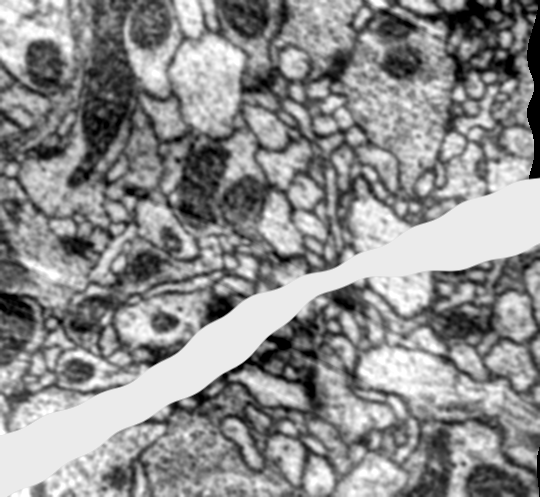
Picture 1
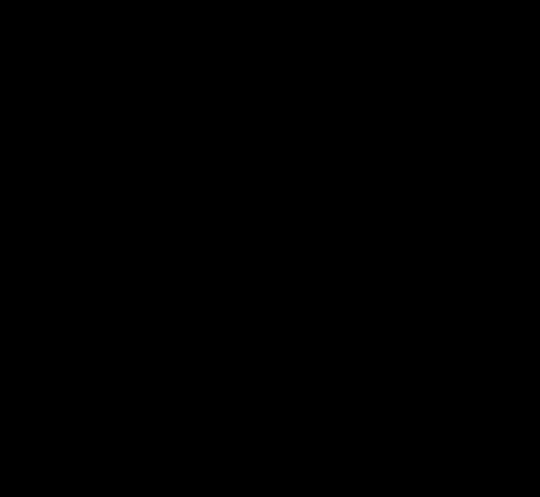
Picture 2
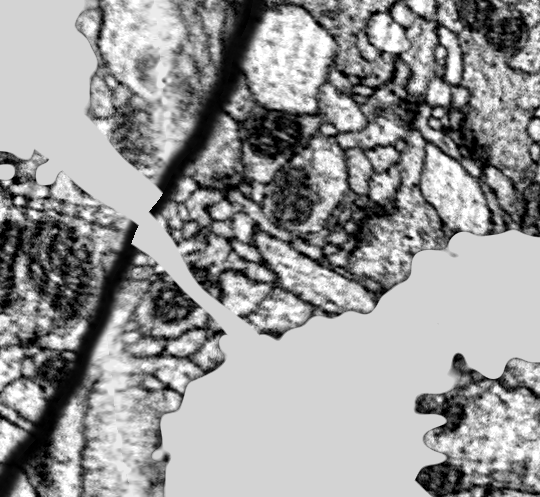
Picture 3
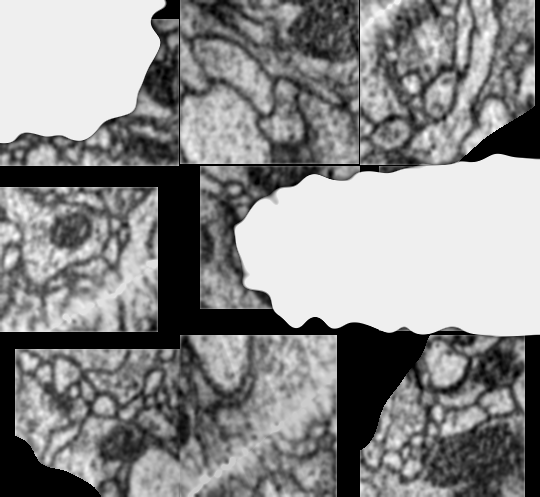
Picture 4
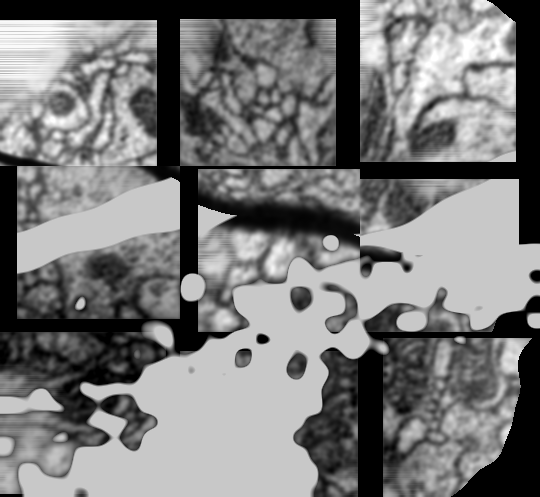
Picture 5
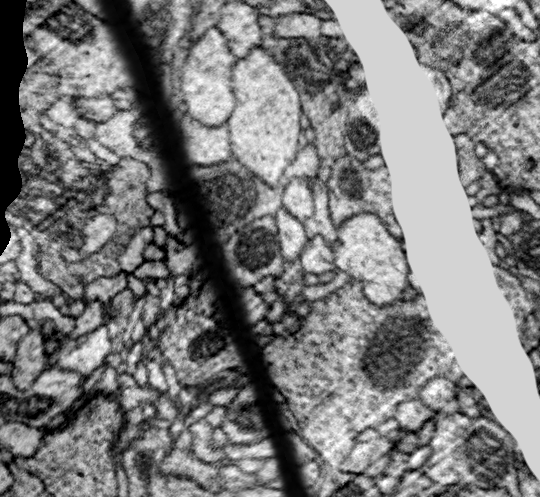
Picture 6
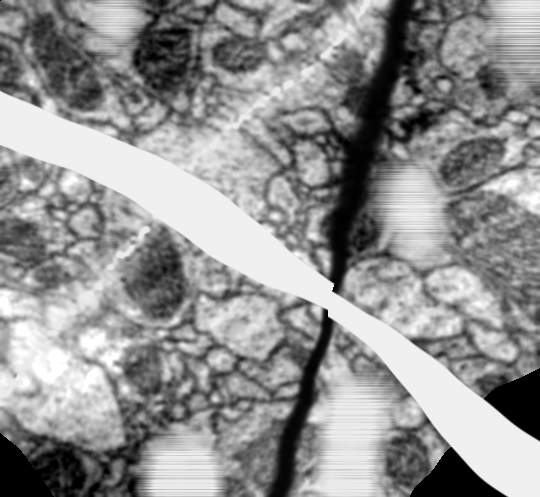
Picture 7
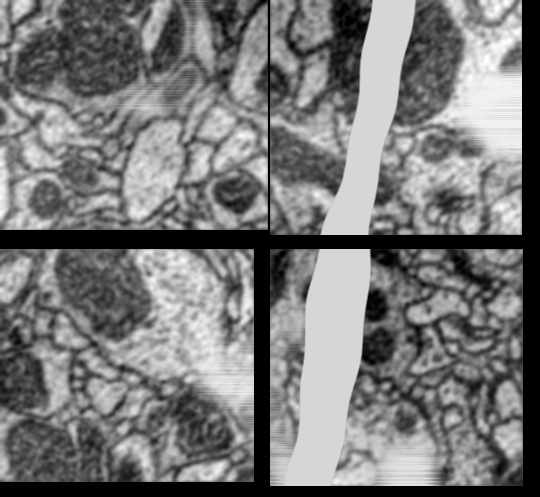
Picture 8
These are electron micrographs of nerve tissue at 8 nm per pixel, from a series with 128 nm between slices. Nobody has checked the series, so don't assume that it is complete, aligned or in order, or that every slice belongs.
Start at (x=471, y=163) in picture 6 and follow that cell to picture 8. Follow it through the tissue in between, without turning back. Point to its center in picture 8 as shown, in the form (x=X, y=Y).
(x=111, y=148)

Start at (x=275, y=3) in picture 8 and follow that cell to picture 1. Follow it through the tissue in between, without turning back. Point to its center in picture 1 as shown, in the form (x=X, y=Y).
(x=207, y=74)

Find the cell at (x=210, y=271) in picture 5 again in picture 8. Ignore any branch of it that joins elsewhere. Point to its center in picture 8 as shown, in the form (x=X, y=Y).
(x=199, y=154)

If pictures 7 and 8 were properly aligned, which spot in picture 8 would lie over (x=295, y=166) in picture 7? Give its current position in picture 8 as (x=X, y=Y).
(x=232, y=275)

